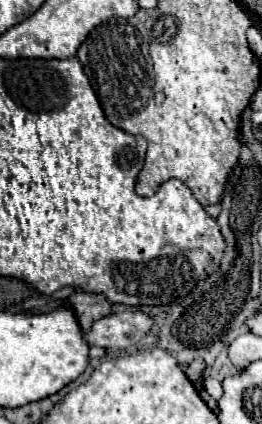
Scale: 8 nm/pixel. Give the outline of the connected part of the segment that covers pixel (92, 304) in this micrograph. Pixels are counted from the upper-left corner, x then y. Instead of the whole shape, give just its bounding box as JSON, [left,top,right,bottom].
[64,292,112,332]

